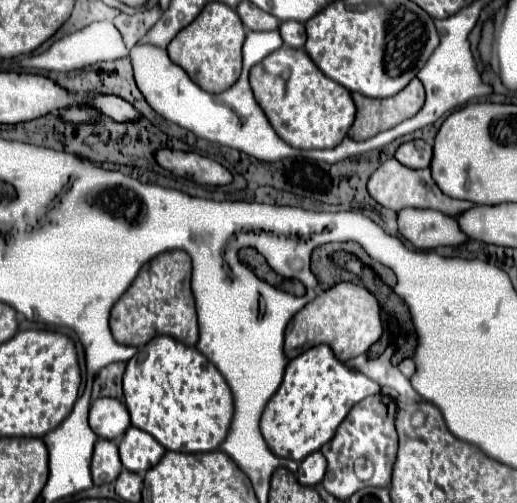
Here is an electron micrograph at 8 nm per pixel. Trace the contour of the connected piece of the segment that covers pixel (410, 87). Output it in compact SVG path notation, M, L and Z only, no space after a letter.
M413 78L401 94L391 98L375 100L363 94L353 94L357 106L357 118L349 130L349 138L353 140L369 140L381 130L389 130L399 122L413 118L425 104L425 88Z

